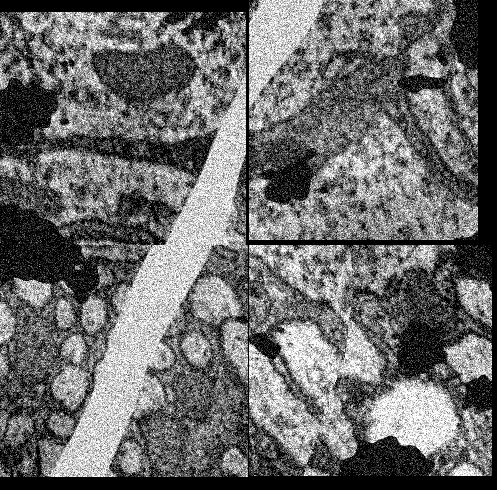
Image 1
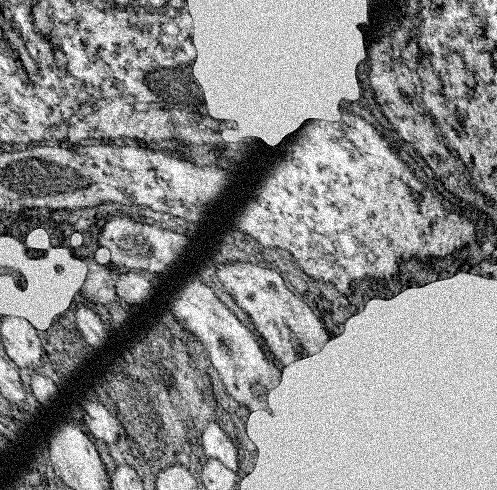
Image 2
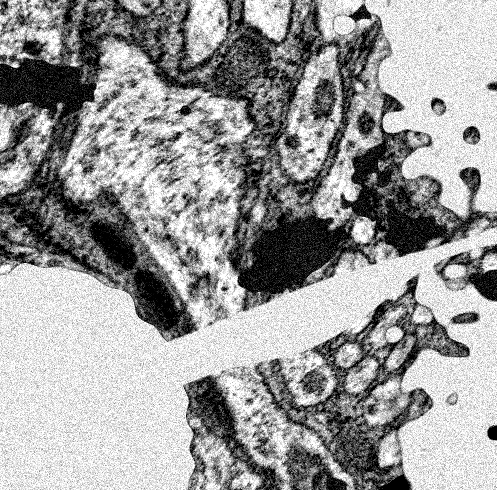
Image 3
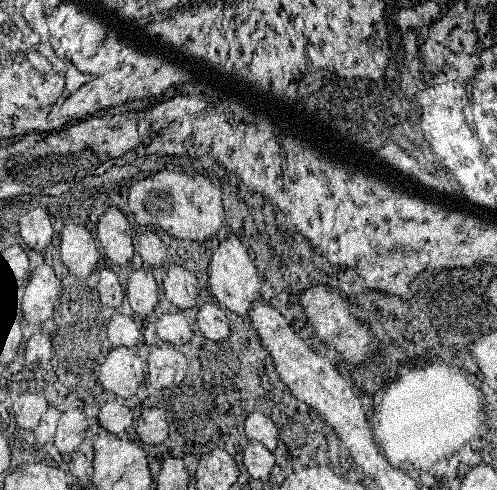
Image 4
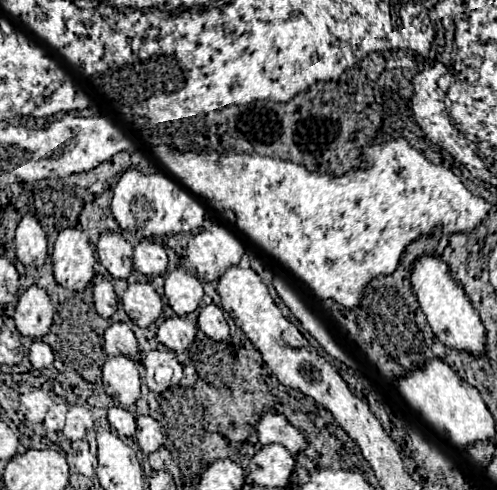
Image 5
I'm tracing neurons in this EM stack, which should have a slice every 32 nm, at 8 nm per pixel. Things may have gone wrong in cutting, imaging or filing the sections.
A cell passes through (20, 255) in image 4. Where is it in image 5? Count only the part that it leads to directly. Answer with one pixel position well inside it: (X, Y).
(2, 279)

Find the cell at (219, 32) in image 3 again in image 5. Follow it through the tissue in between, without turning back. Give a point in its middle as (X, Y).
(450, 317)

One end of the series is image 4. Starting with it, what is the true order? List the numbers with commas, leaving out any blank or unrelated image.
4, 1, 2, 3, 5

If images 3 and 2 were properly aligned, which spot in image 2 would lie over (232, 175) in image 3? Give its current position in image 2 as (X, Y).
(250, 221)

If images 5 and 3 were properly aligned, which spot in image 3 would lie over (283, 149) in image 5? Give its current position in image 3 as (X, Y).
(145, 260)

